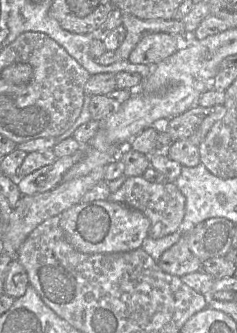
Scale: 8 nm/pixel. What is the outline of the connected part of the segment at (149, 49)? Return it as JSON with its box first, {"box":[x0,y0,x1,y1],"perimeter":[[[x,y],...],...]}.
{"box":[129,33,180,65],"perimeter":[[[168,33],[145,35],[132,50],[129,61],[134,64],[157,65],[180,48],[177,39]]]}

